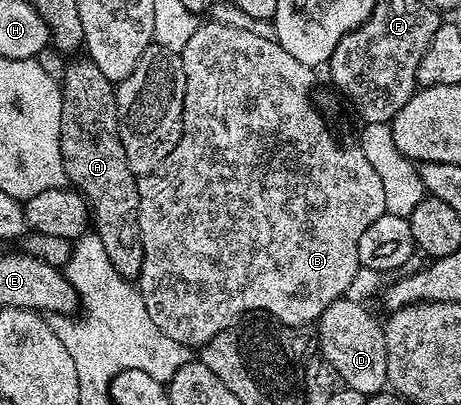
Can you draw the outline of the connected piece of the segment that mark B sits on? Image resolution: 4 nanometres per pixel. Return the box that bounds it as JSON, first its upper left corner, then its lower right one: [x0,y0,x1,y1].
[137,22,387,348]

